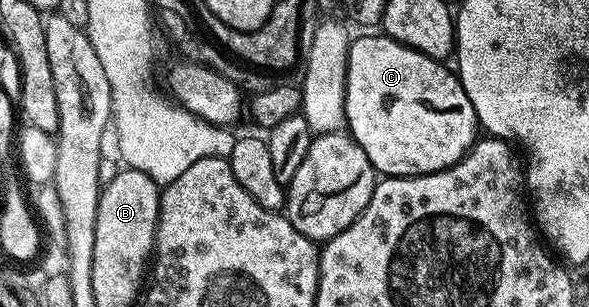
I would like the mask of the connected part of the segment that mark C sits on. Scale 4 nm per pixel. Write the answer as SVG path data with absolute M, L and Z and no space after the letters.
M387 35L380 37L360 37L351 42L348 46L348 82L344 84L344 116L346 118L346 129L353 141L360 145L362 151L366 153L370 163L377 174L384 177L420 177L423 173L437 173L443 169L450 169L457 165L468 150L476 144L478 140L478 122L474 103L470 103L470 95L462 87L459 76L451 68L447 69L447 64L435 61L424 53L417 52L393 40Z

